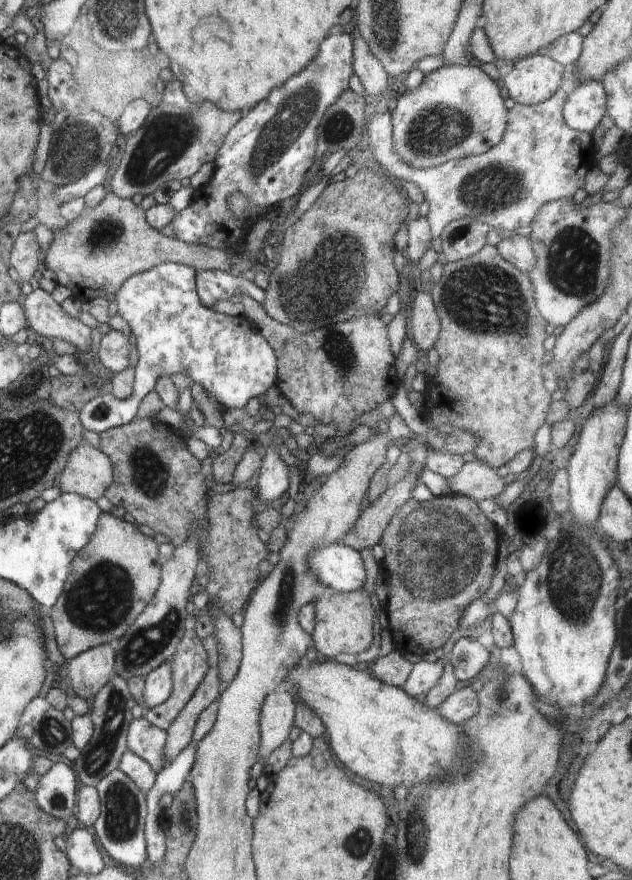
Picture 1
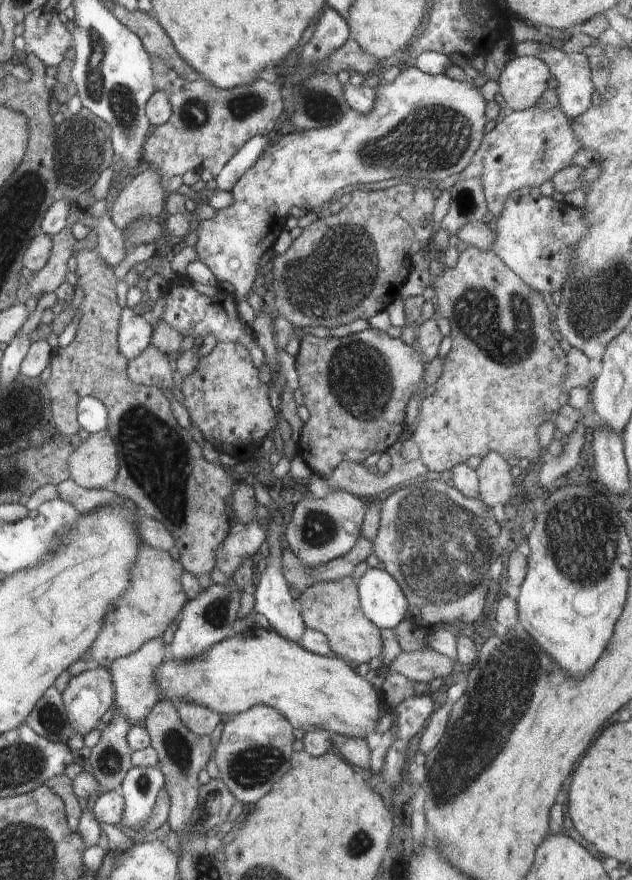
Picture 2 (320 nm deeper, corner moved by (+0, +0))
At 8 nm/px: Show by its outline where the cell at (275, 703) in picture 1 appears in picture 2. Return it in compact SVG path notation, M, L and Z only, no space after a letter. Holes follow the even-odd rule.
M266 704L252 706L251 710L234 716L222 730L222 737L213 753L219 767L219 779L238 801L254 804L290 770L290 744L294 744L290 720Z

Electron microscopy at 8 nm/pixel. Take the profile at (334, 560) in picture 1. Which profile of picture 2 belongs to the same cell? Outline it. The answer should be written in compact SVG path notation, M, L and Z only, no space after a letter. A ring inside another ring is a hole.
M368 568L356 582L364 615L380 629L396 630L400 622L407 620L408 602L387 571Z

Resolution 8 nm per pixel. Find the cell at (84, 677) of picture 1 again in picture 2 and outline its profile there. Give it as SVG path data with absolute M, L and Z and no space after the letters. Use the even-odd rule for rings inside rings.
M99 667L71 677L61 696L73 733L86 736L114 704L115 692L108 669Z

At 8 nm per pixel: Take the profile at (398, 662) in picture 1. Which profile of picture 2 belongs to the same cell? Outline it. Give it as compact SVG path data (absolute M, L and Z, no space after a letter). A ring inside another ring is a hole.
M423 649L419 652L400 652L400 656L396 656L388 664L388 670L402 674L410 681L430 683L431 680L442 677L447 681L454 669L454 664L455 662L448 656Z

